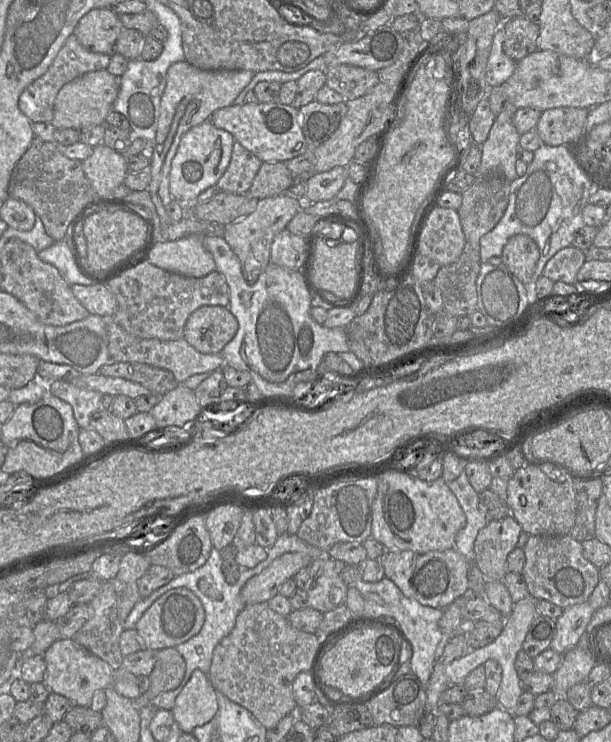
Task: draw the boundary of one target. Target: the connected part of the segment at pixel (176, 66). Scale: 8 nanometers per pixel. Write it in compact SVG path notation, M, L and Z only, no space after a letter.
M186 60L173 63L167 70L166 87L160 101L160 115L154 146L151 150L150 172L151 181L148 185L148 192L156 207L159 223L163 227L169 226L171 221L167 214L167 205L173 200L169 190L169 177L172 160L177 152L180 139L190 128L210 119L211 114L234 103L240 92L250 83L255 72L250 70L202 70L189 64Z

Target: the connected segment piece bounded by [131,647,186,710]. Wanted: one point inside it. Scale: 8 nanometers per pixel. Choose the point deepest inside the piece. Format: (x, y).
(169, 669)

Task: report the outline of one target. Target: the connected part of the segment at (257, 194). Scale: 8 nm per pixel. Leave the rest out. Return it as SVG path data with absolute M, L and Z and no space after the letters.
M262 162L247 194L256 200L277 196L284 194L292 182L285 162Z

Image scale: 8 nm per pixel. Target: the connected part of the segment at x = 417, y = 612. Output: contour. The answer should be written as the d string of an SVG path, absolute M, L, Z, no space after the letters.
M358 577L348 586L356 587L362 594L365 600L363 614L390 615L399 623L412 646L411 672L419 678L421 684L426 688L435 663L436 649L443 639L443 633L439 627L443 609L425 606L412 598L406 597L396 584L387 577L375 583L365 582L361 577Z

